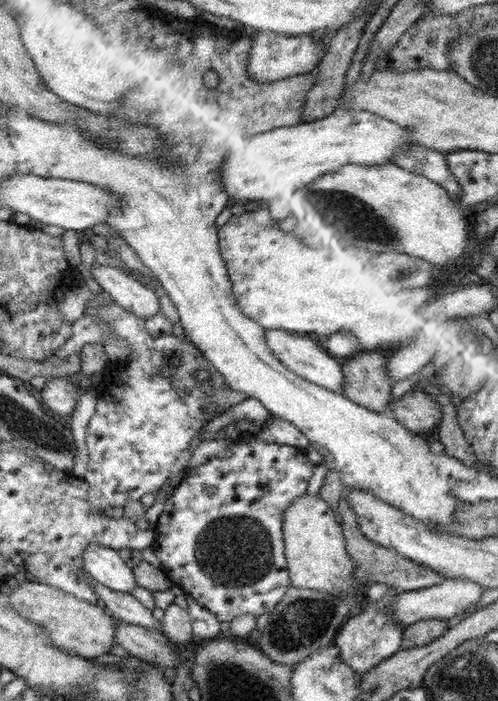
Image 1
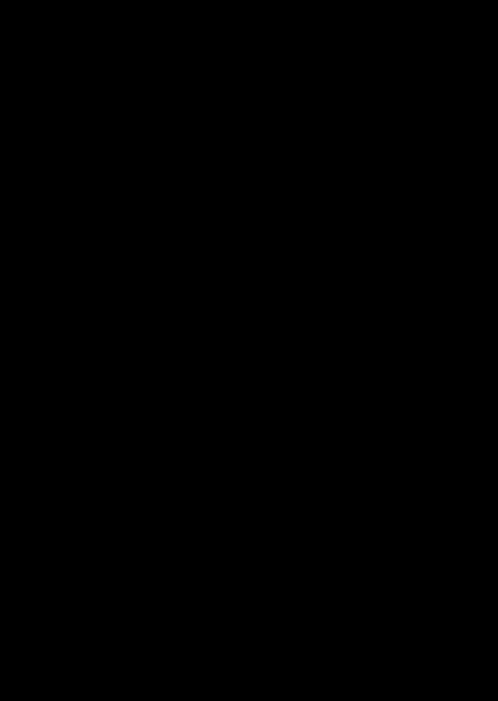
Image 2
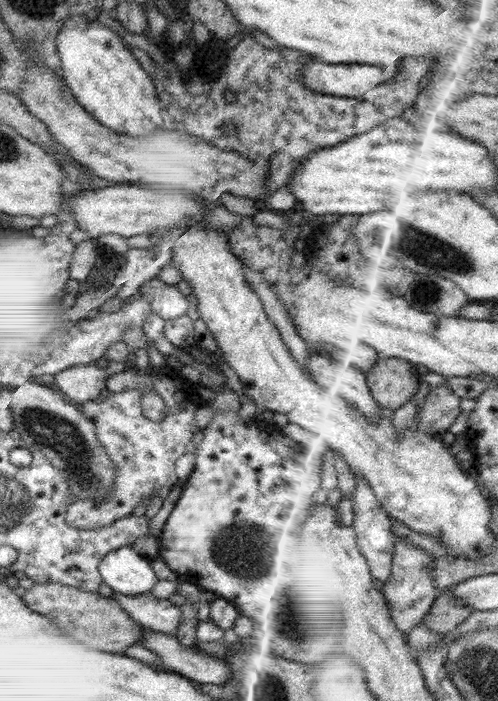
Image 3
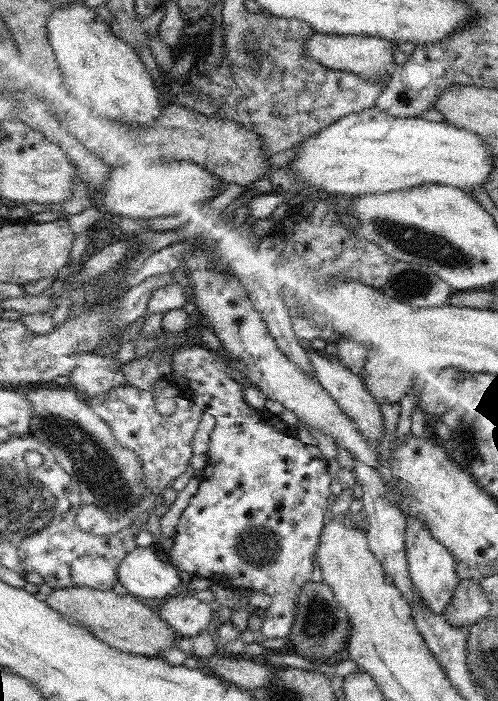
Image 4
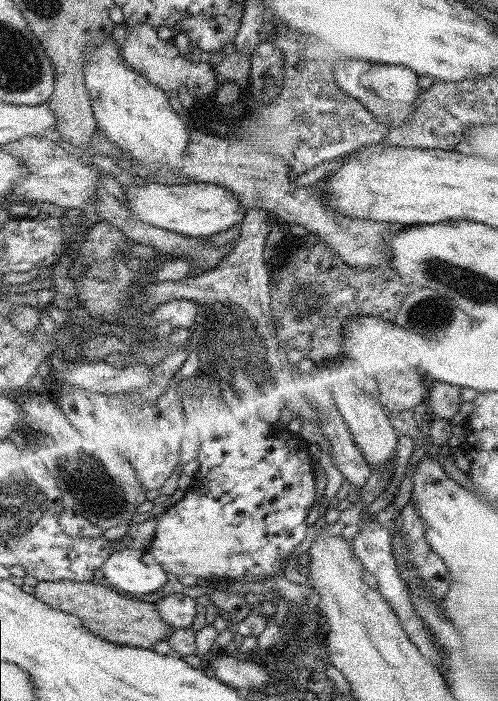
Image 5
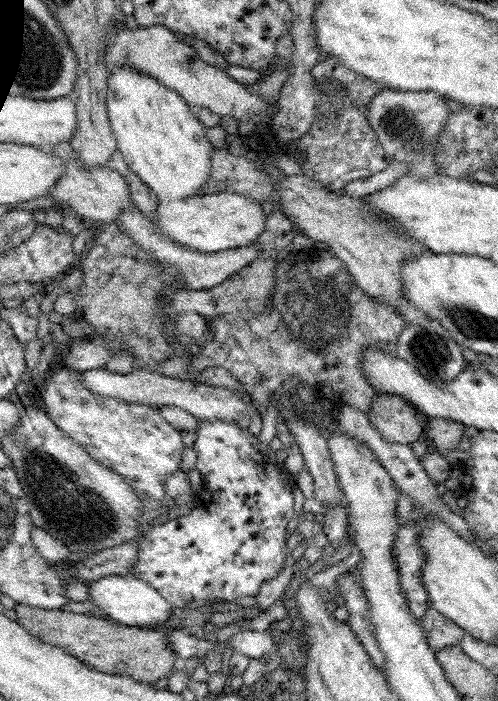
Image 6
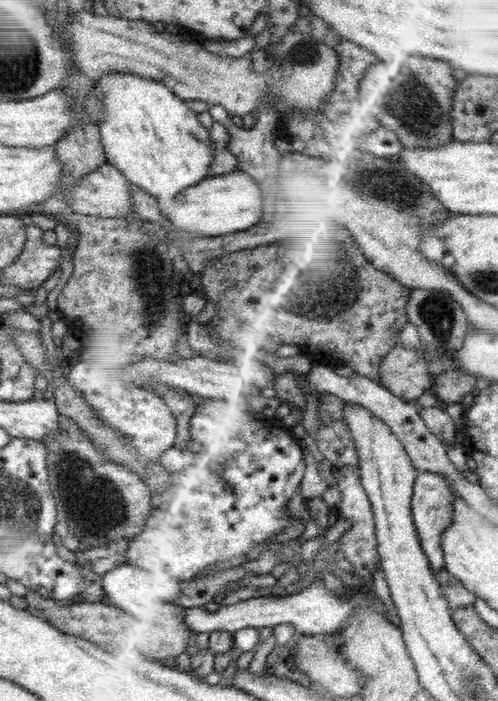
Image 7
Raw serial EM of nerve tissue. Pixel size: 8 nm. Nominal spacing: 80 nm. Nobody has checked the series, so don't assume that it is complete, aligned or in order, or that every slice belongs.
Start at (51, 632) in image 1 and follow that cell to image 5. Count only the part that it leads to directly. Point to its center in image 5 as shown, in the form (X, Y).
(131, 623)

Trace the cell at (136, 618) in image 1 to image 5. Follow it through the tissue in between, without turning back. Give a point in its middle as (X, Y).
(178, 609)

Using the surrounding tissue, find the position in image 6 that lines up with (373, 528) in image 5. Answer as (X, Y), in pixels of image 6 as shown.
(352, 564)

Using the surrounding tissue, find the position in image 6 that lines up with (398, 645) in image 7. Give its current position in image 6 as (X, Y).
(373, 679)

